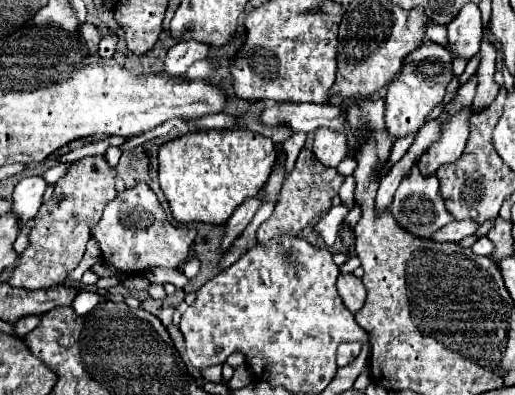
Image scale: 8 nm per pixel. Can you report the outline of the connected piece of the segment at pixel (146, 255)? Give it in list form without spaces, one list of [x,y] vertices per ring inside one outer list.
[[[137,183],[135,187],[117,193],[115,199],[107,203],[97,227],[91,227],[91,235],[99,241],[103,259],[117,267],[117,271],[143,273],[157,265],[175,269],[179,261],[189,255],[197,231],[171,225],[151,187],[147,183]]]

